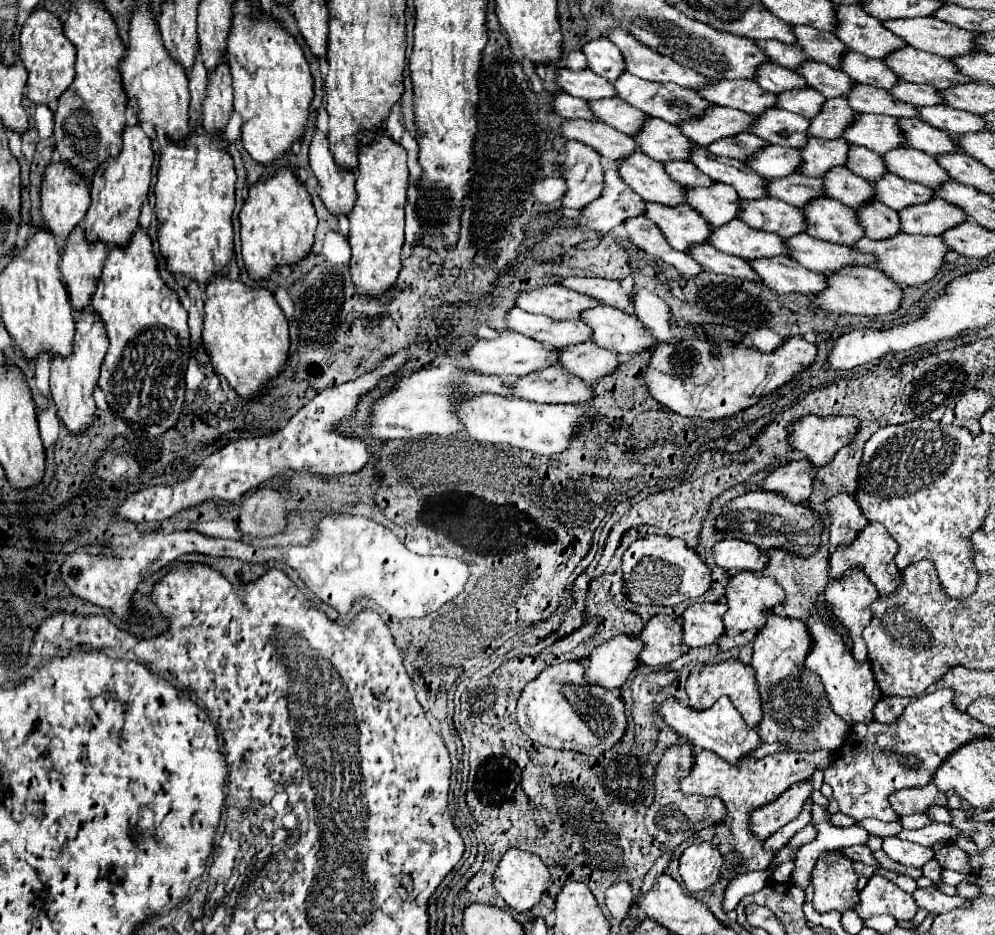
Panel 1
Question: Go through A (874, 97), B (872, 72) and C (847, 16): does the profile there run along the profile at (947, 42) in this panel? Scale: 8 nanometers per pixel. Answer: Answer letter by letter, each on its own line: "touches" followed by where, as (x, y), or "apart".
A: apart
B: apart
C: touches (893, 32)

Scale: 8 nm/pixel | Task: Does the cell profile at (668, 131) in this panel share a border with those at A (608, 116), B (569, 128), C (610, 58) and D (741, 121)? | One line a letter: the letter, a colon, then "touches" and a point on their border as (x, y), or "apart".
A: touches (642, 126)
B: touches (636, 142)
C: apart
D: touches (687, 136)

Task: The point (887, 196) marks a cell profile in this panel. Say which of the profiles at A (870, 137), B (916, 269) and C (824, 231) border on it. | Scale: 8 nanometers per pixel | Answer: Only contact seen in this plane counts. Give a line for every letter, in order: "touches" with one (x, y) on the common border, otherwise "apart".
A: apart
B: apart
C: apart

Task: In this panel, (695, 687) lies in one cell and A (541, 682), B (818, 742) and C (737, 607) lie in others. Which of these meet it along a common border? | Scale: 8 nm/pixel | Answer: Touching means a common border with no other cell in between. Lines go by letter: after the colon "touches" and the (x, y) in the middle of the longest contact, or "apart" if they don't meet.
A: apart
B: touches (759, 694)
C: apart

